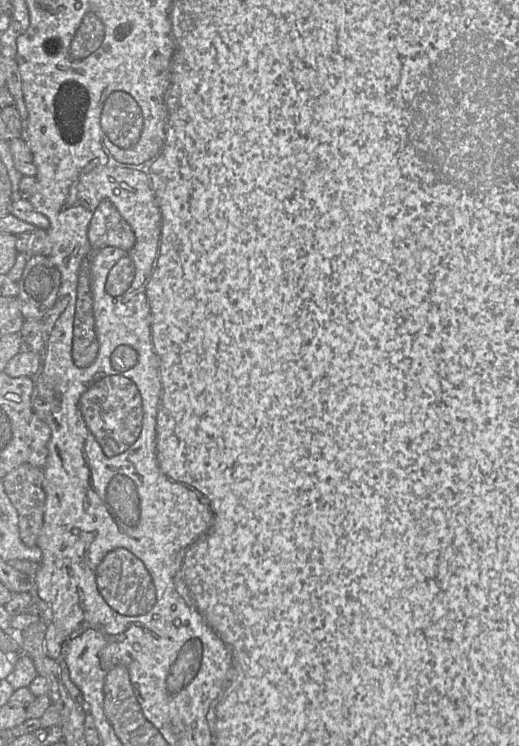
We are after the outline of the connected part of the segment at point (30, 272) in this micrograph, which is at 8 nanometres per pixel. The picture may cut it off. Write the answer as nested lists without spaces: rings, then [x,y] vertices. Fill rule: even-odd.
[[[29,255],[17,299],[25,320],[42,320],[54,306],[61,284],[58,268],[46,255]]]

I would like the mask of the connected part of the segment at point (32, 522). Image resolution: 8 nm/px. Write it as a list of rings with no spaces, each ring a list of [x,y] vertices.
[[[22,464],[1,480],[5,493],[18,514],[21,541],[27,547],[37,546],[46,503],[43,469]]]

